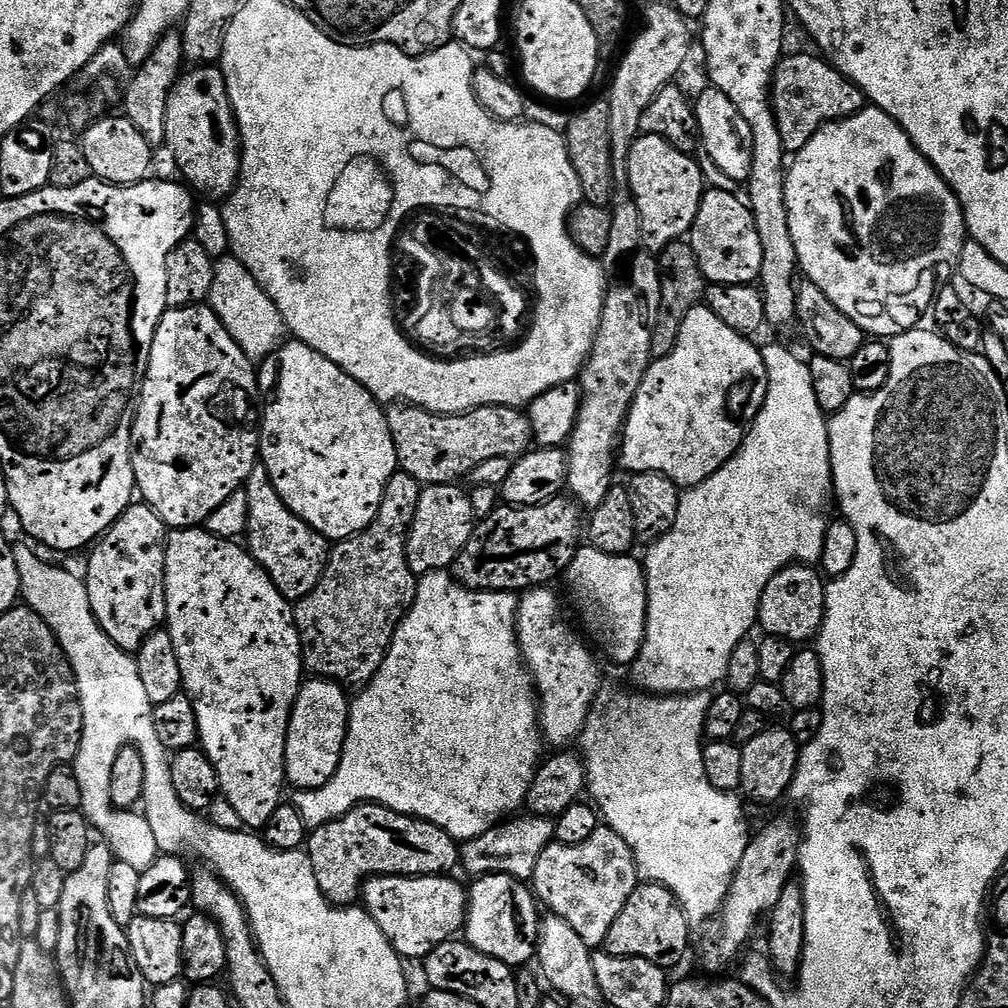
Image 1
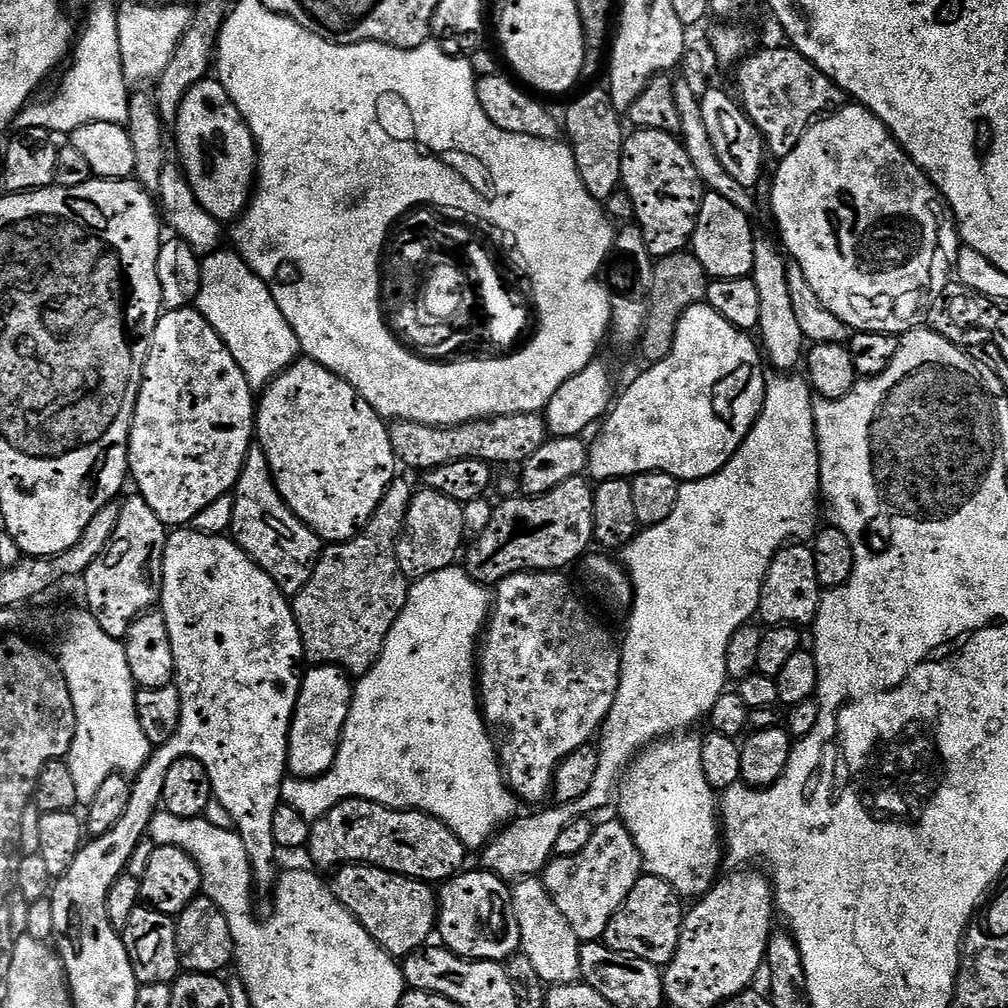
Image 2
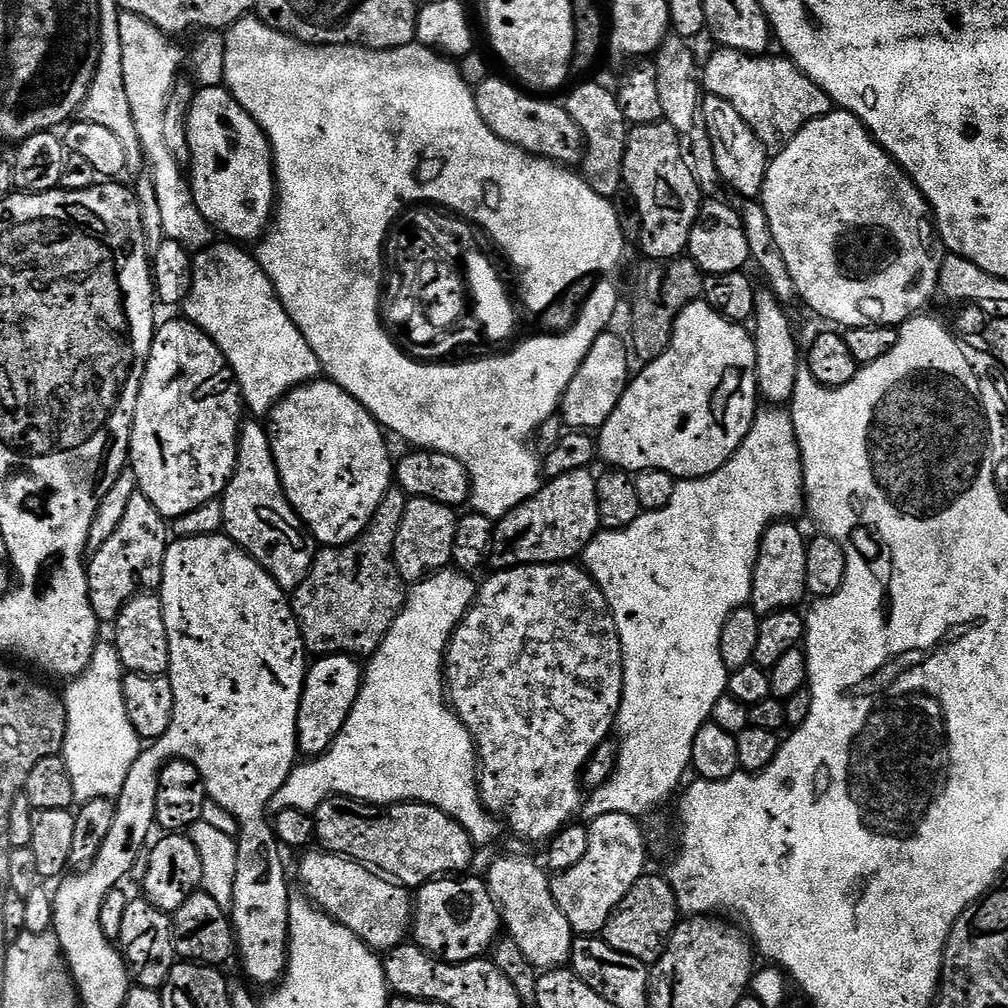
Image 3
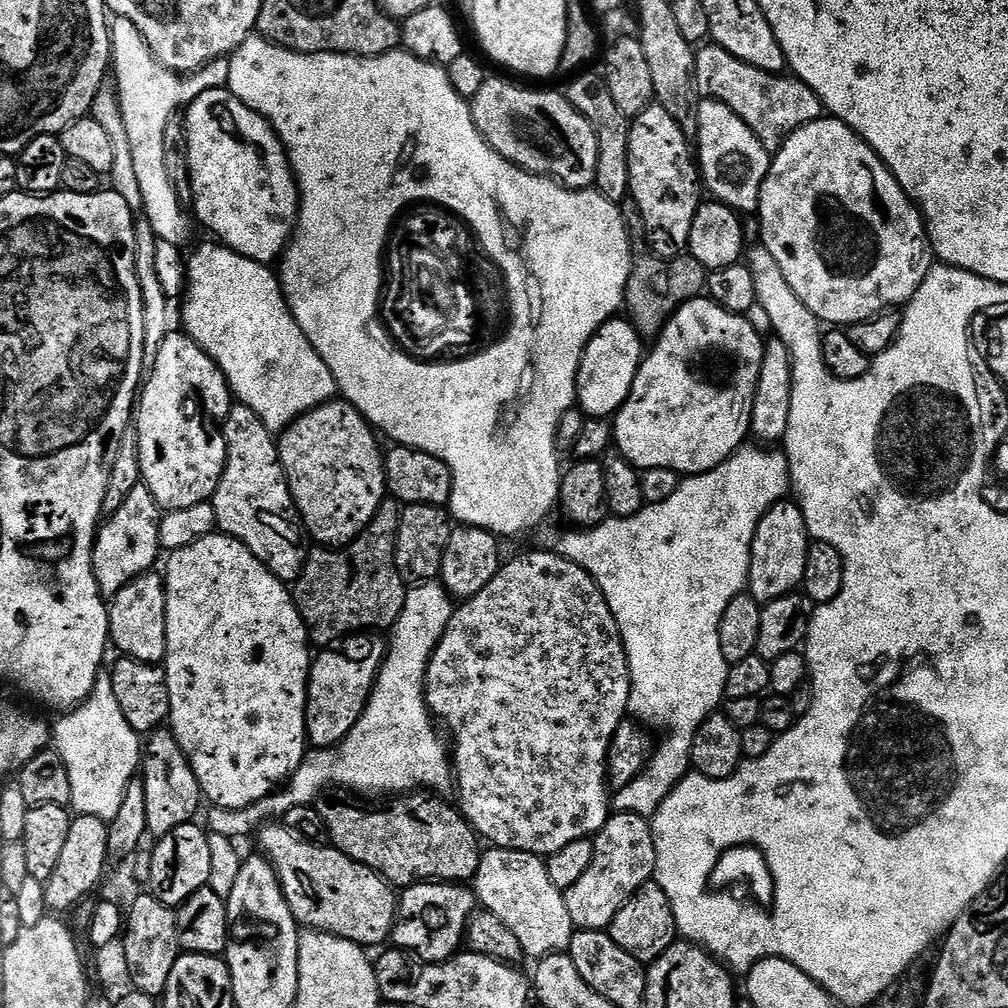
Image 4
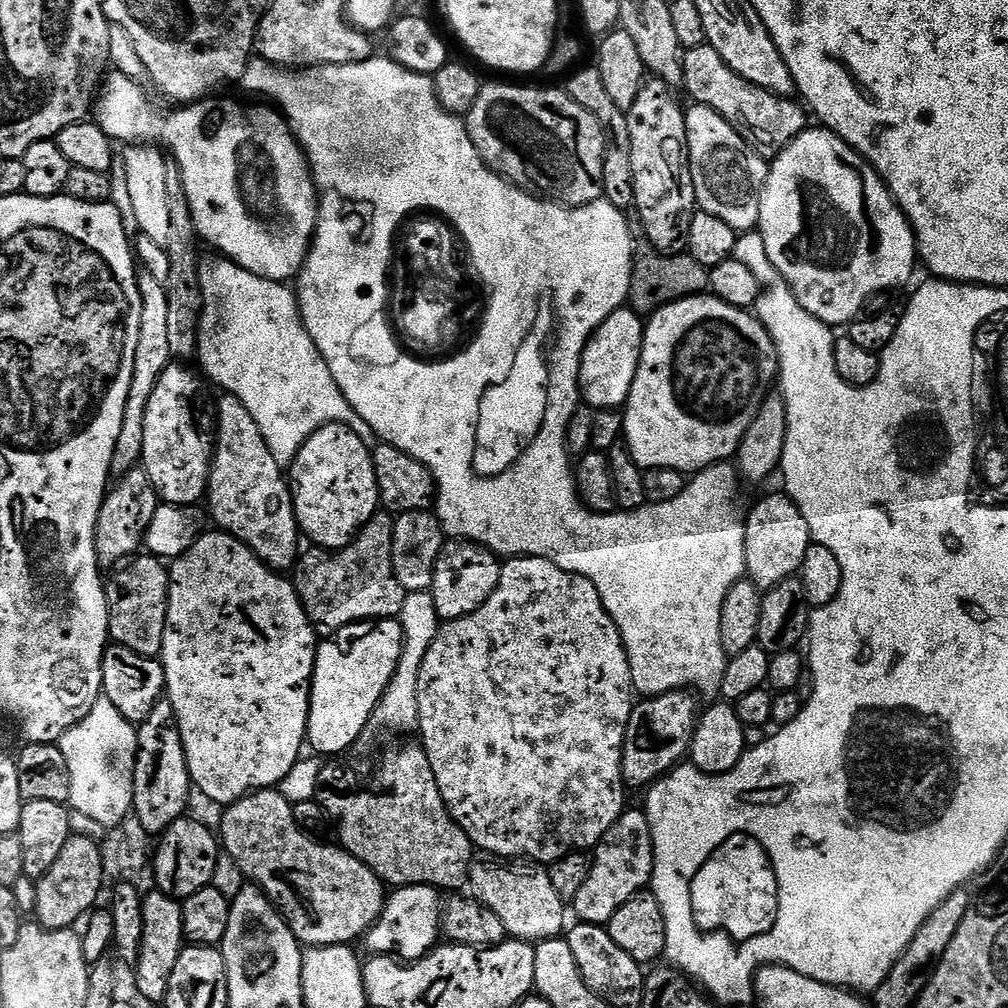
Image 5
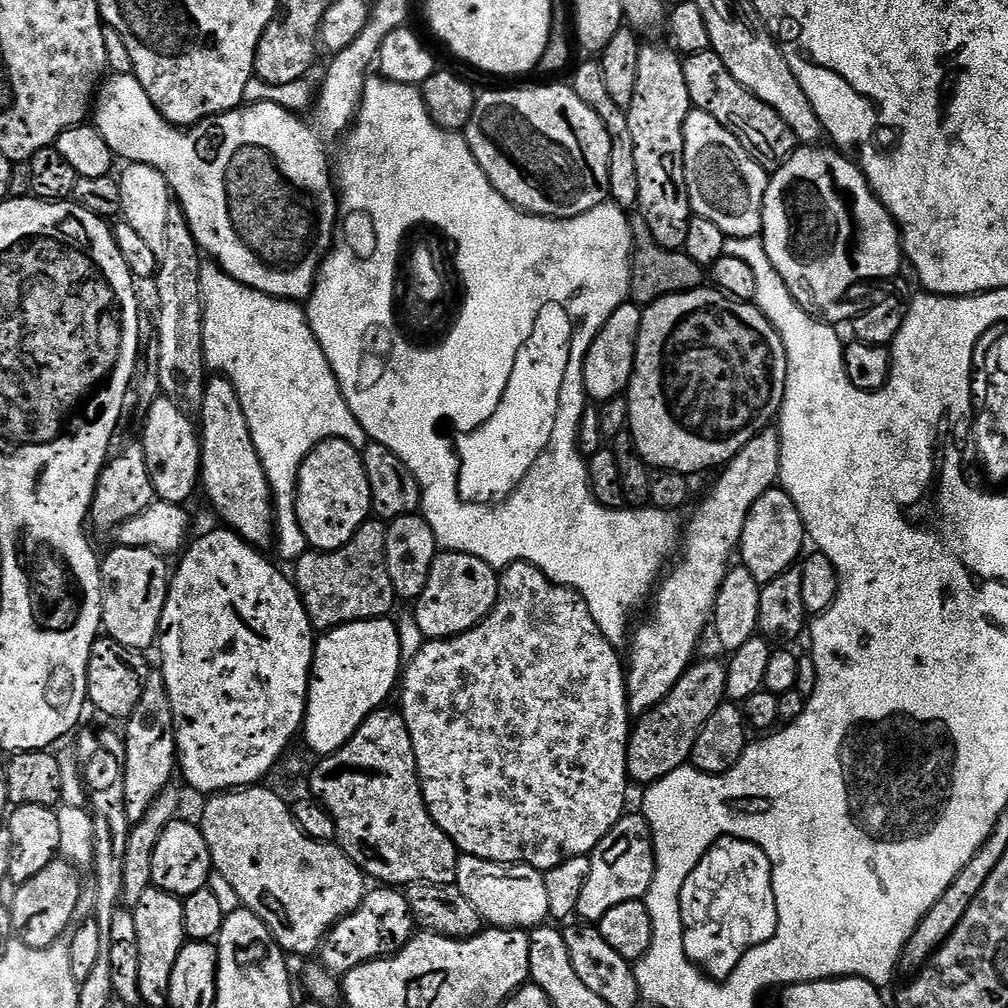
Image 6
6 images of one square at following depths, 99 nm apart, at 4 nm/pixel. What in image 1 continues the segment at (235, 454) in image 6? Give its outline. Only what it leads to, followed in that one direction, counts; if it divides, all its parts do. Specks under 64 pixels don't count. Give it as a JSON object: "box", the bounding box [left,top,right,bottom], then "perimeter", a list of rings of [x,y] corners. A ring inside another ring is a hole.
{"box":[243,466,330,602],"perimeter":[[[263,466],[253,468],[246,487],[243,489],[248,499],[248,527],[246,529],[247,551],[257,560],[274,582],[274,586],[285,596],[289,602],[301,600],[318,582],[324,573],[324,567],[328,564],[330,551],[329,541],[325,540],[321,532],[316,532],[302,518],[298,518],[282,502],[282,498],[274,490],[274,486],[268,477],[268,471]]]}

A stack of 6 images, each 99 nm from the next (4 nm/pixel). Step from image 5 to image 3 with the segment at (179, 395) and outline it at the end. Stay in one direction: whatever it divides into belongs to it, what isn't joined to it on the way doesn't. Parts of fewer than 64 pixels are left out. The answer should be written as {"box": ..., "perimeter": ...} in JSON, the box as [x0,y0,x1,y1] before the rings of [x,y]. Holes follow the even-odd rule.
{"box":[128,318,246,521],"perimeter":[[[186,318],[179,319],[168,320],[165,324],[163,321],[157,327],[155,338],[152,339],[150,358],[146,362],[146,370],[142,378],[142,386],[138,394],[136,413],[132,423],[132,440],[128,444],[130,466],[136,475],[138,491],[146,494],[146,498],[150,498],[150,502],[154,502],[154,510],[158,510],[158,514],[162,514],[169,521],[177,520],[182,514],[190,514],[190,510],[198,510],[198,506],[223,497],[224,488],[230,482],[232,472],[236,469],[236,441],[240,439],[240,425],[242,423],[240,415],[245,415],[246,412],[246,405],[243,396],[240,394],[236,376],[232,373],[232,367],[226,362],[222,350],[218,350],[216,343],[197,324],[191,324]]]}

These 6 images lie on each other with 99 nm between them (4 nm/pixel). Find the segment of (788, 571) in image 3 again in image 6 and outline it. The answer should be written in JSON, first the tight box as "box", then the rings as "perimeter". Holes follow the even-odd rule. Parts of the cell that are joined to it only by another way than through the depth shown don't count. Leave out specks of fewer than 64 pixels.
{"box":[738,486,806,586],"perimeter":[[[777,486],[762,494],[758,502],[754,502],[746,518],[746,526],[742,530],[738,545],[739,563],[746,570],[750,570],[752,577],[763,586],[778,578],[778,574],[793,567],[801,559],[805,551],[804,544],[806,545],[806,533],[802,518],[798,514],[798,506],[794,506],[784,489]]]}

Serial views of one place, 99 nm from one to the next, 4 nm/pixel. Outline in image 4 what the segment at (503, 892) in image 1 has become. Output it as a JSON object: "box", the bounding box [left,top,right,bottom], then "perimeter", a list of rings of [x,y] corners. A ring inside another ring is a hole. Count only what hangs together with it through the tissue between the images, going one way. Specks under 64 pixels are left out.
{"box":[391,882,477,964],"perimeter":[[[417,882],[399,893],[391,943],[396,943],[393,945],[397,949],[411,954],[424,964],[440,964],[444,960],[450,960],[461,951],[468,919],[477,908],[475,891],[463,883]]]}

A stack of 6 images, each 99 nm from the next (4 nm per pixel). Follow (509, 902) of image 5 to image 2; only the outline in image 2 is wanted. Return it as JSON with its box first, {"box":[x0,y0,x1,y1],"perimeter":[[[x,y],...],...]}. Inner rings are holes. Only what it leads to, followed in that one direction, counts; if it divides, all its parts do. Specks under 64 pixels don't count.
{"box":[511,878,581,985],"perimeter":[[[529,878],[526,880],[515,881],[511,885],[512,901],[514,902],[514,910],[518,914],[518,926],[520,927],[520,947],[526,954],[526,958],[530,958],[530,963],[538,970],[538,978],[542,978],[545,985],[553,984],[574,984],[580,980],[580,963],[578,962],[578,954],[580,953],[581,941],[574,934],[574,930],[570,930],[570,922],[566,922],[566,918],[562,918],[562,910],[558,910],[558,906],[554,906],[552,896],[546,890],[543,879]]]}

